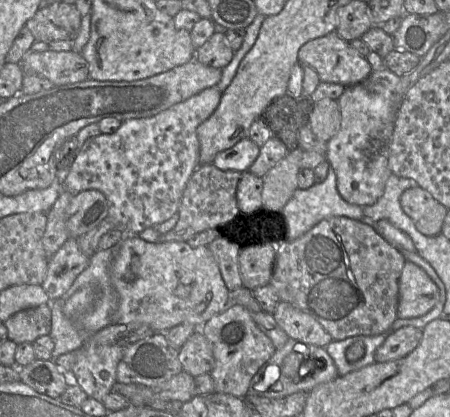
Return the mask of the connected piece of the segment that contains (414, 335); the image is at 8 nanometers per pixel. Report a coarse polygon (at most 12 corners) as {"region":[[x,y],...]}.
{"region":[[413,326],[394,331],[375,351],[375,362],[401,359],[421,342]]}

